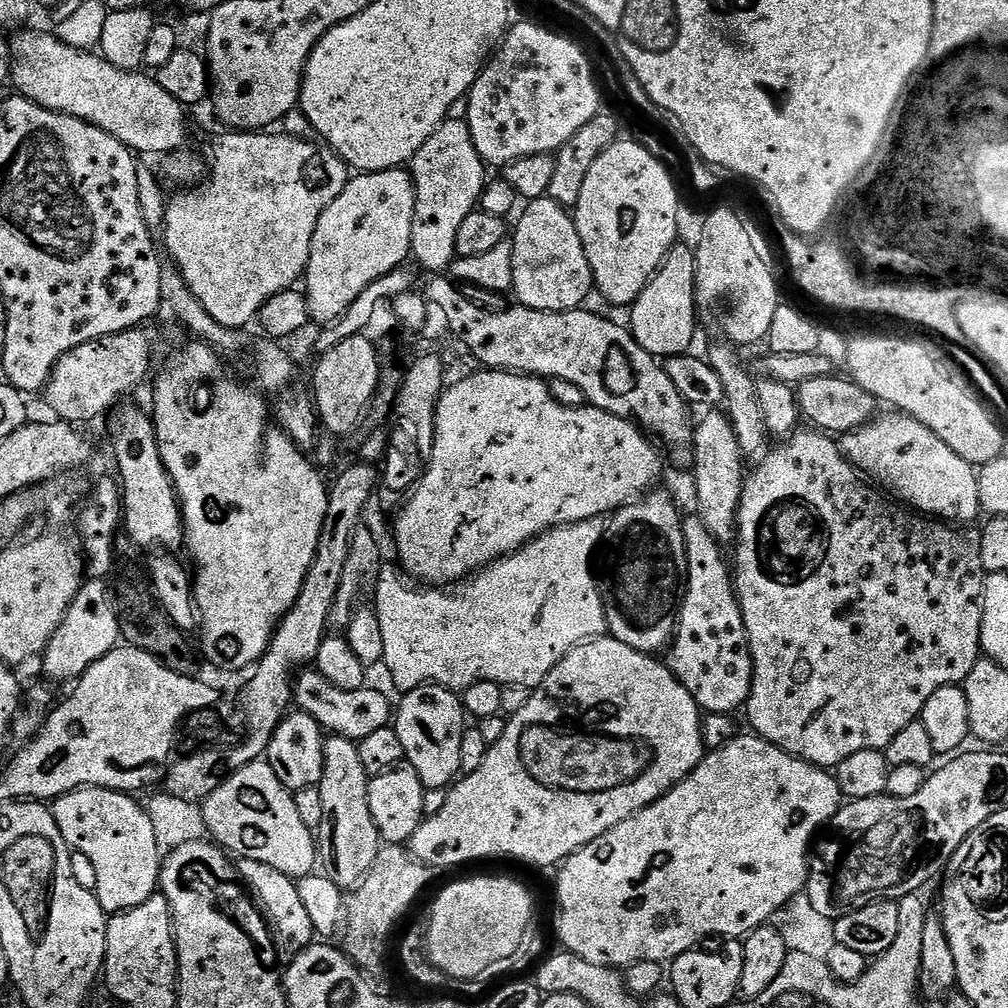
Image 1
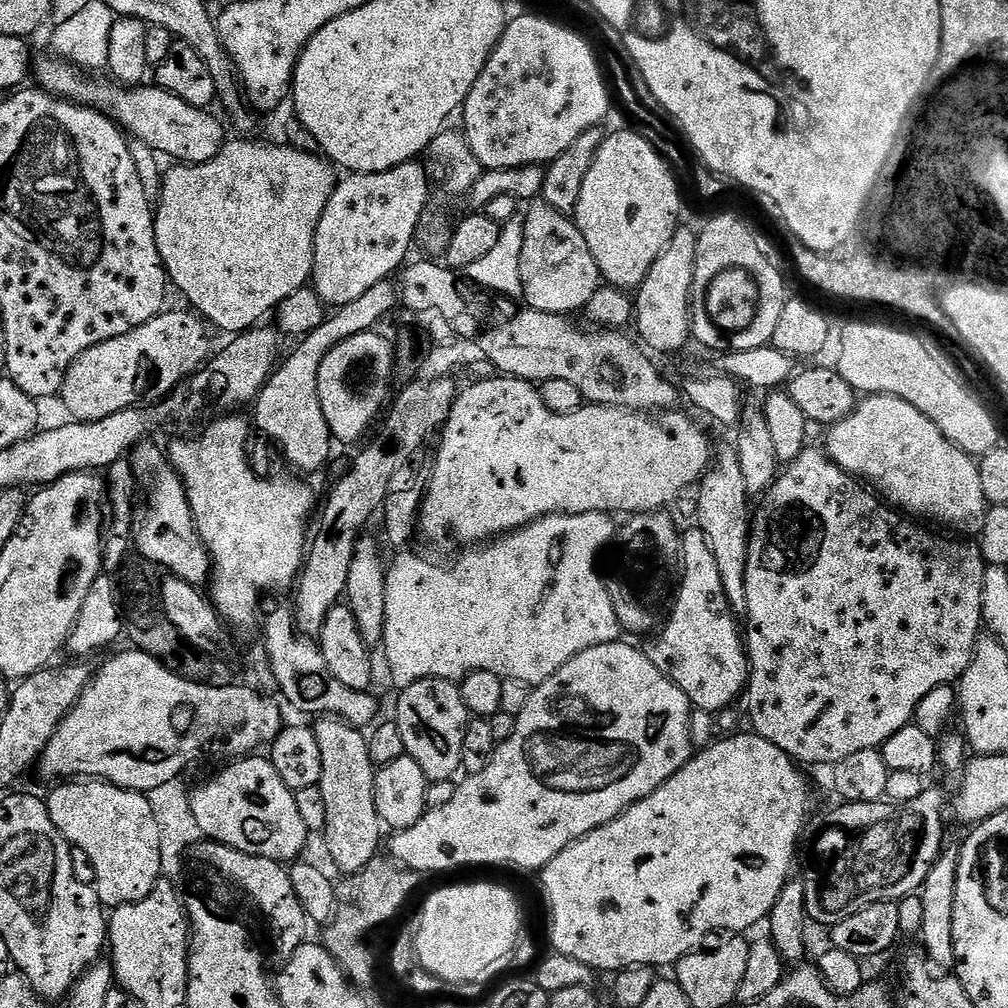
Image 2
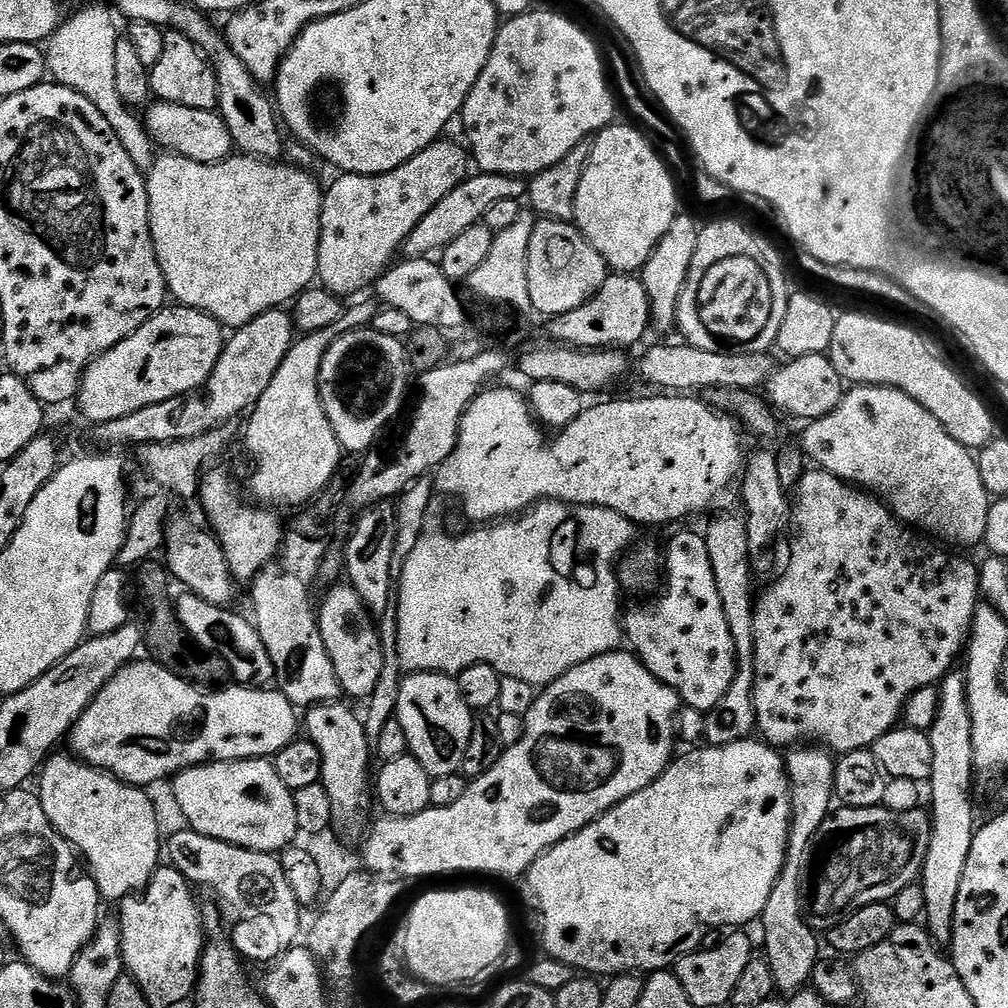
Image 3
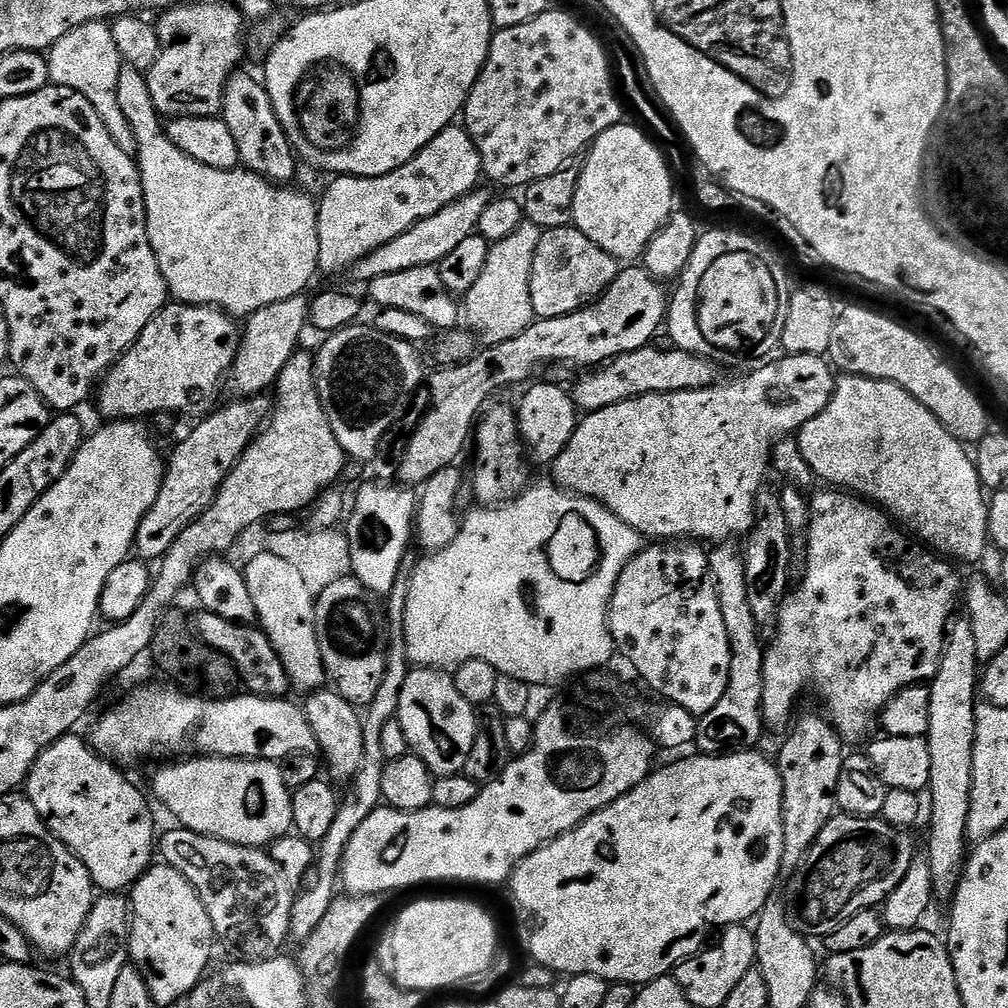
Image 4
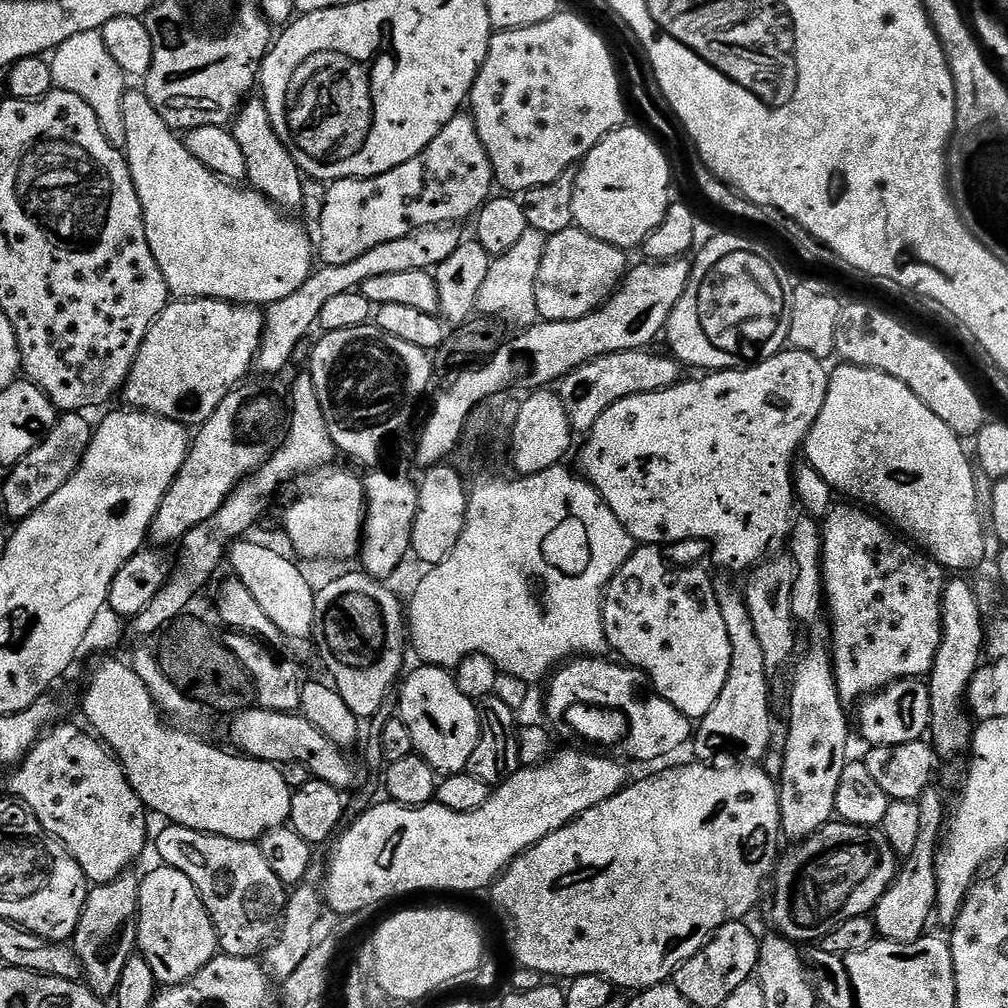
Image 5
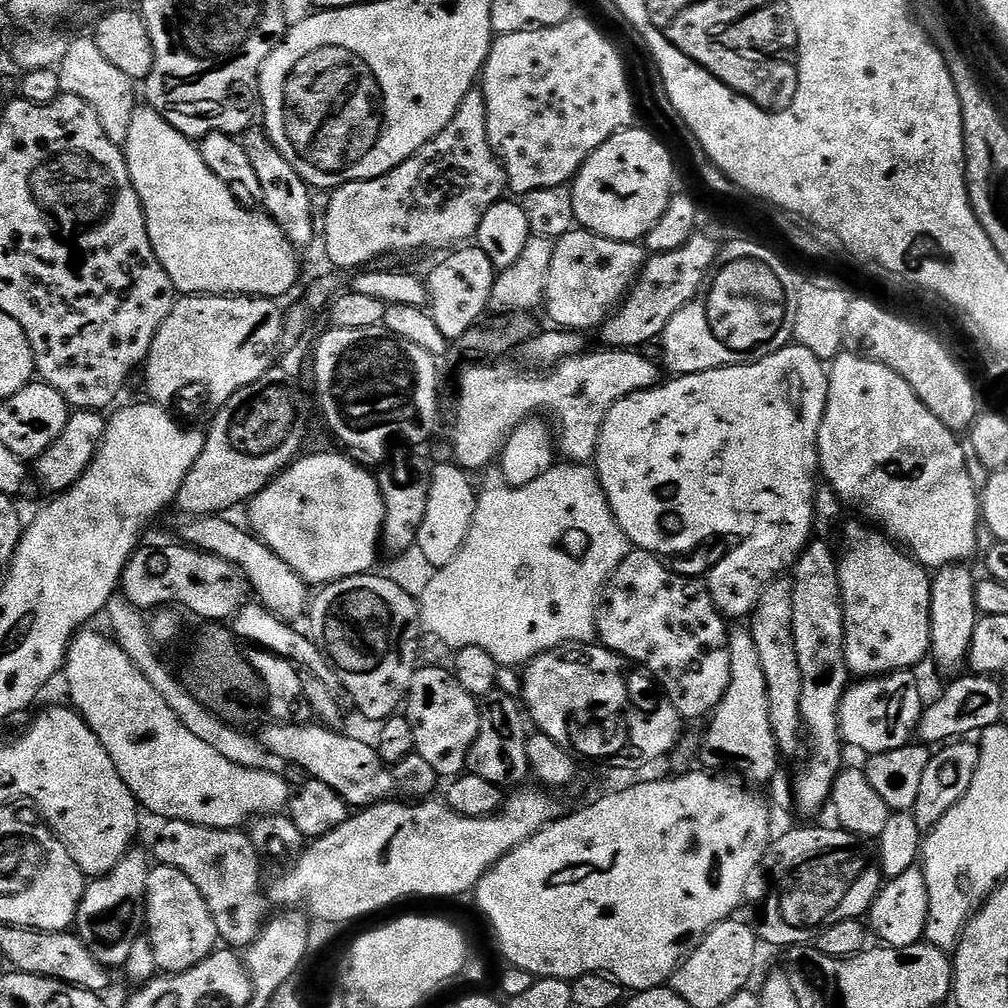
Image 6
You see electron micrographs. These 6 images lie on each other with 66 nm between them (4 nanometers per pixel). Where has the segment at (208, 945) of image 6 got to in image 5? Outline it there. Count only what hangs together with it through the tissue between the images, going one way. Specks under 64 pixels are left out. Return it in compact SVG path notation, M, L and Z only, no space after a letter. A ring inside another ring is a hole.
M159 867L143 873L140 881L136 946L138 955L146 958L150 970L154 970L157 985L185 984L217 956L216 927L198 890L194 890L194 882L182 870Z

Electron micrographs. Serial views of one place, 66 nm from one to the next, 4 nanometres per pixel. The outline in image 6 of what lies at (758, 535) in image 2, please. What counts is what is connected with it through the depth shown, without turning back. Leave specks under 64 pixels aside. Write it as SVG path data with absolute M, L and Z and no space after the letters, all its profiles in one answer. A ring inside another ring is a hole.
M845 523L842 528L842 534L844 530L844 540L848 545L844 548L844 553L839 553L839 575L840 575L840 601L843 604L844 609L844 657L846 658L846 666L848 667L849 673L856 678L871 678L873 676L883 676L889 672L902 672L905 670L915 669L915 664L920 664L923 660L927 661L930 656L930 649L932 646L932 639L930 638L930 590L932 589L932 576L930 575L929 569L925 568L924 565L918 563L903 547L897 546L889 537L885 536L883 531L873 530L867 523L864 524L848 524Z

